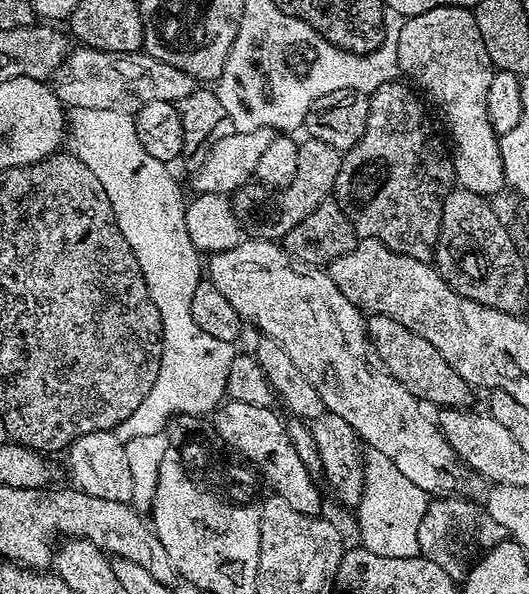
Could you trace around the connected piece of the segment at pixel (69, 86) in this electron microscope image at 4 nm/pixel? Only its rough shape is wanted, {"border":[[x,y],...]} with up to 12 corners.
{"border":[[78,46],[58,99],[136,113],[177,104],[194,77],[144,50]]}

